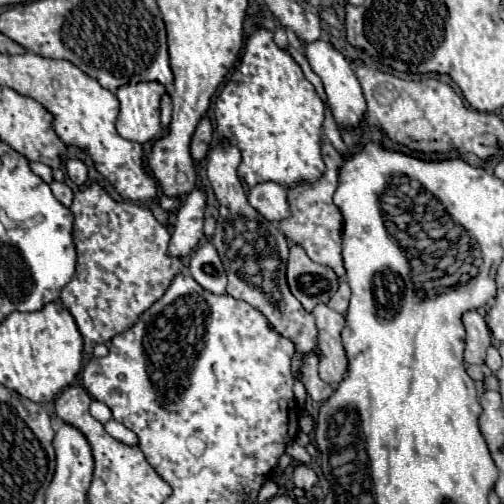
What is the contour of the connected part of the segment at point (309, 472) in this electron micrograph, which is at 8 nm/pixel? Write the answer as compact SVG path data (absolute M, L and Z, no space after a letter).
M297 465L295 471L293 471L293 483L299 487L299 489L305 489L309 491L315 483L317 483L317 475L311 467L307 465Z

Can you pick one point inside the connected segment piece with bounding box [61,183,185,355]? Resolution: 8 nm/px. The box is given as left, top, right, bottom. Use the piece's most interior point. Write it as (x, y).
(123, 267)

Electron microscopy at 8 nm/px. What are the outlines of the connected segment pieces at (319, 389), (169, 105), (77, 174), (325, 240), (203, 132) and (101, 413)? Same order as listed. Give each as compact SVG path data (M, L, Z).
M313 349L313 351L305 353L303 363L301 363L301 379L303 379L303 385L305 385L305 389L313 401L325 401L333 393L331 385L327 385L317 373L319 359L321 359L319 351Z
M169 93L161 99L161 123L163 123L163 127L167 127L169 125L169 121L171 121L171 111L173 111L173 101L171 101L171 97L169 97Z
M71 159L71 161L65 163L65 169L67 169L69 179L71 179L75 185L79 185L79 187L85 185L85 181L87 181L87 165L85 165L83 161Z
M323 141L321 153L323 153L323 161L327 167L325 173L321 175L321 179L313 183L297 183L287 189L287 201L289 201L291 215L281 219L277 225L281 233L293 243L301 245L315 263L331 267L337 273L339 281L343 281L345 269L341 261L341 213L337 211L333 203L333 195L339 185L337 183L337 163L341 163L341 155L329 141Z
M203 117L193 133L193 139L191 139L191 157L193 159L199 161L207 155L207 149L211 145L211 135L213 135L211 121L209 121L209 117Z
M93 399L93 401L91 401L91 415L105 425L105 423L111 419L111 409L109 409L105 403Z

